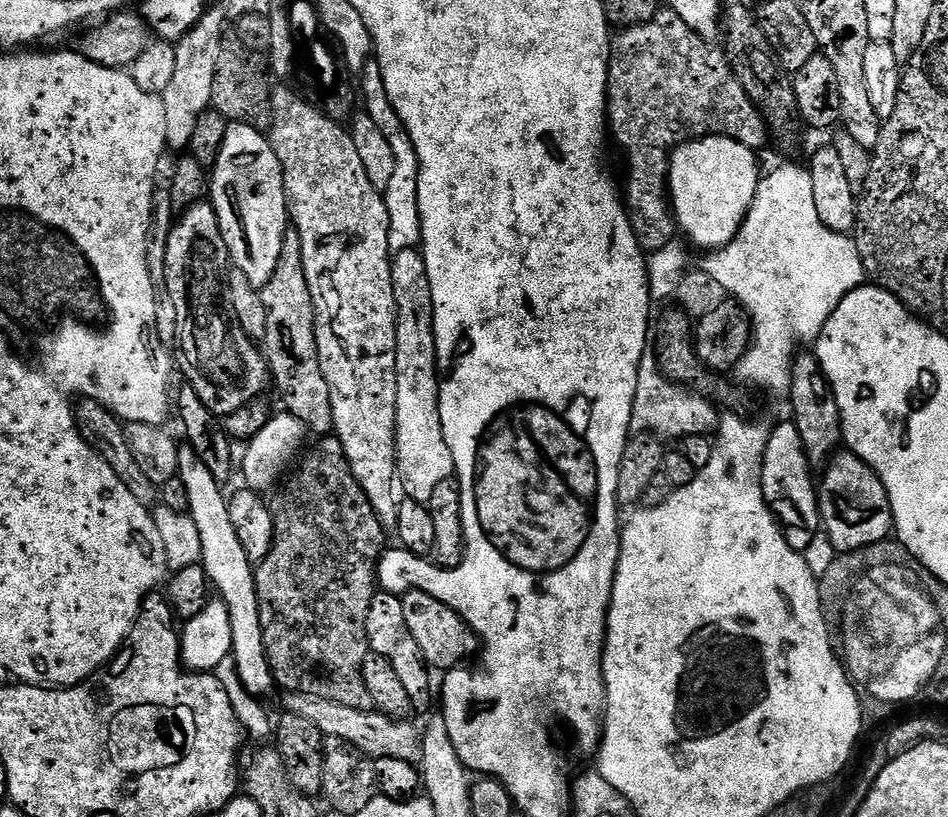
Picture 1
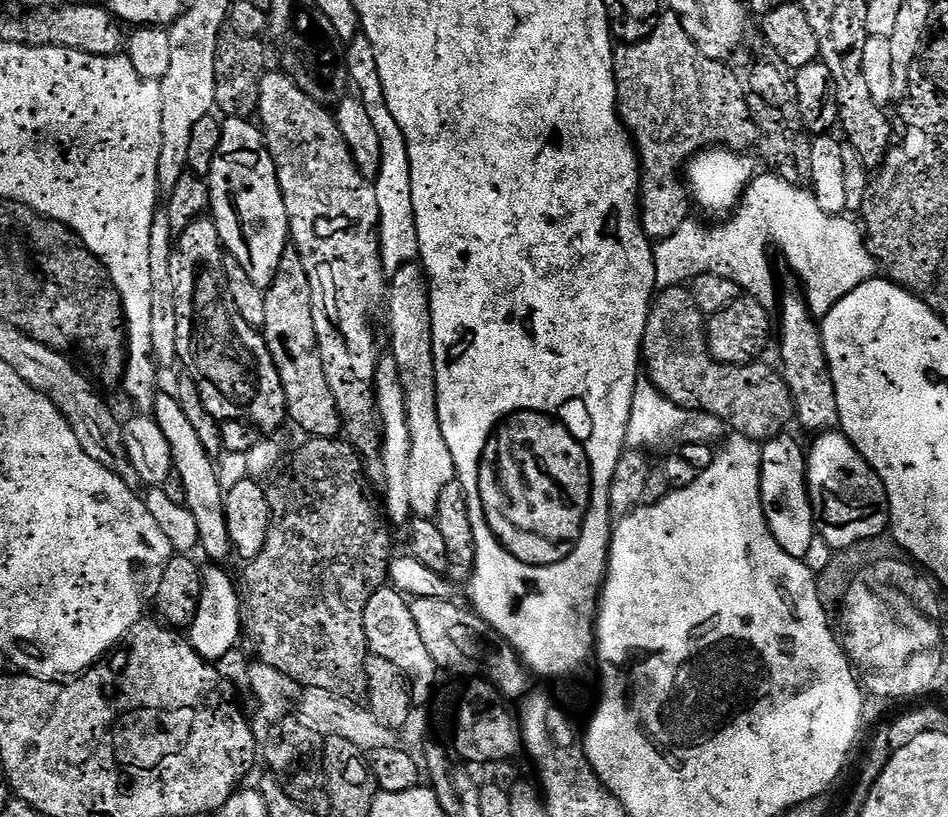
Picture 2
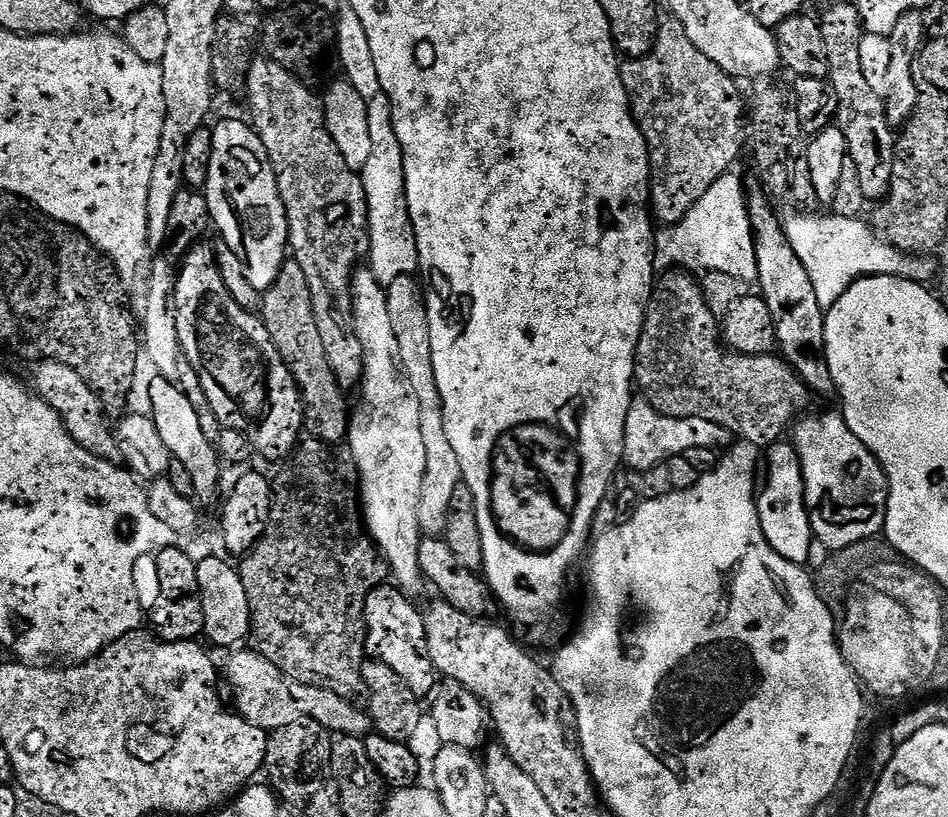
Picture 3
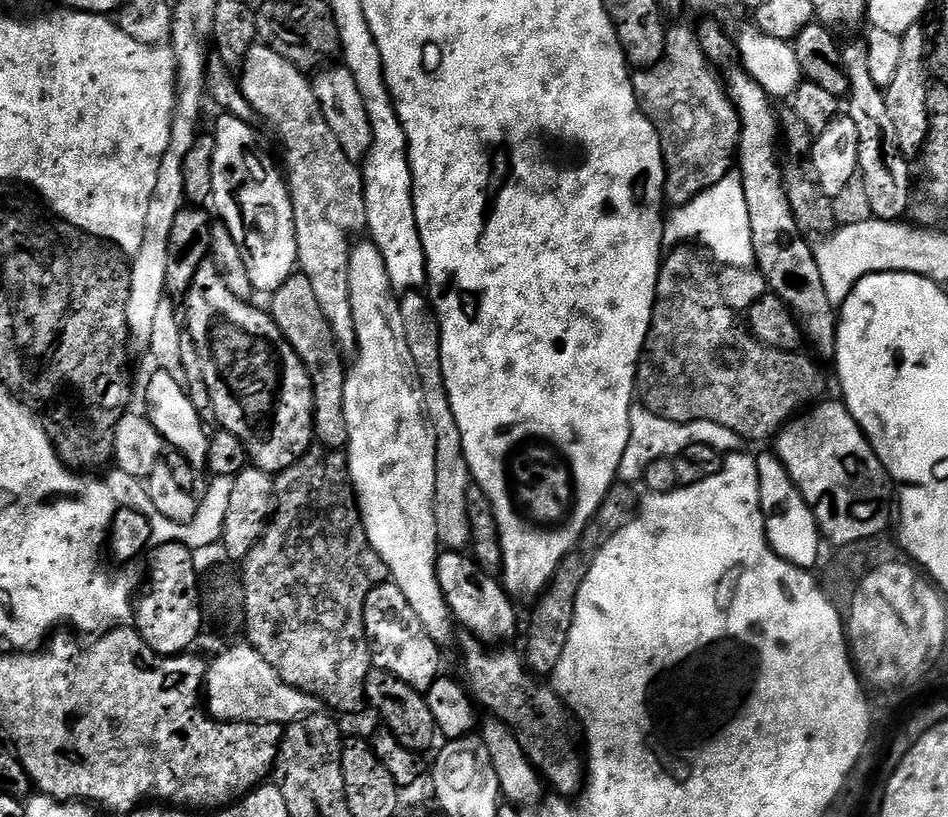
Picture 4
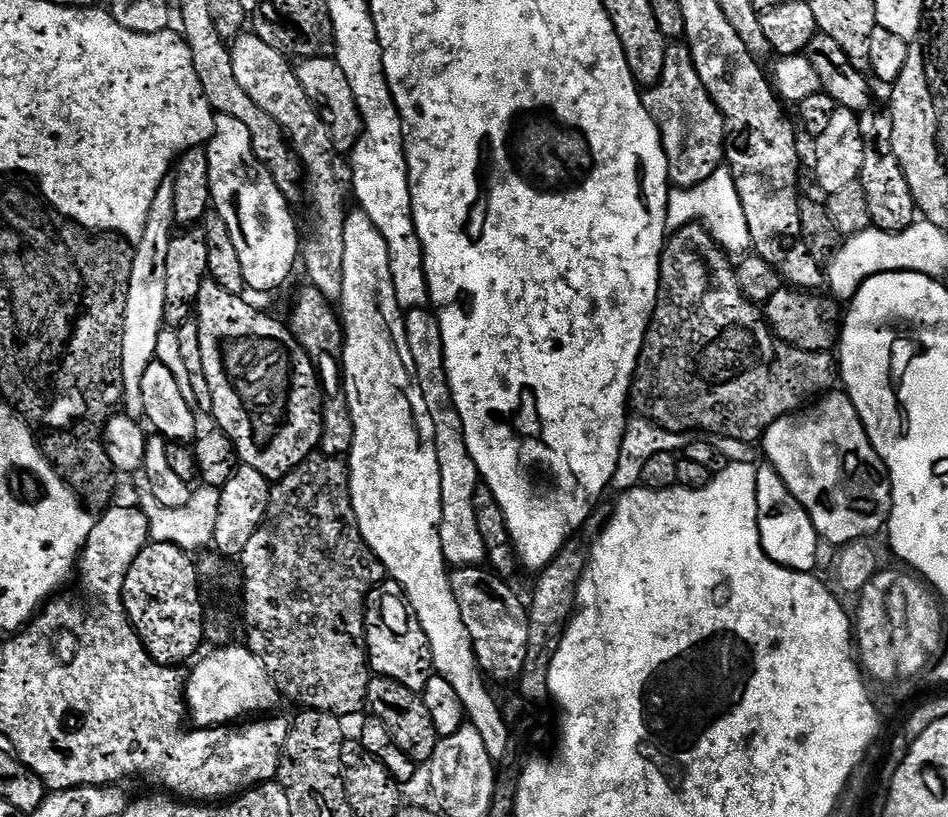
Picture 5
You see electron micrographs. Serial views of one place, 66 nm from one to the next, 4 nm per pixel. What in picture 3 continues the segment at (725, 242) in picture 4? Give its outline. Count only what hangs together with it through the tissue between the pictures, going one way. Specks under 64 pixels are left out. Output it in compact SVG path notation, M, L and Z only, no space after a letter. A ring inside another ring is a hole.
M727 175L719 176L682 222L665 227L664 233L655 237L654 248L657 253L676 252L685 269L734 274L734 278L752 282L757 279L752 217L746 200L744 204L743 190L728 179Z

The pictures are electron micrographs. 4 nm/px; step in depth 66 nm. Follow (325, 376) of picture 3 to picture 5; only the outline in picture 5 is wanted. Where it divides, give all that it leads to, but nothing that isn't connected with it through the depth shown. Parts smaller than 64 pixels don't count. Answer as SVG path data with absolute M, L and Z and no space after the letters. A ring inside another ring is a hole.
M305 286L292 304L292 313L286 316L294 338L306 350L306 354L317 365L328 364L326 372L327 399L324 402L324 429L320 439L319 451L326 456L347 457L354 442L354 418L348 409L348 397L342 392L342 349L344 346L344 326L333 301L322 290Z

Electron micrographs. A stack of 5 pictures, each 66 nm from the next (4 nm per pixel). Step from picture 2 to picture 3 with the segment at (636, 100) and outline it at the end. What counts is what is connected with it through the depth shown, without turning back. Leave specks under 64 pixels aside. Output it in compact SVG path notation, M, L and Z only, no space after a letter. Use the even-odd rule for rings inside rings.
M675 18L661 23L656 35L656 45L647 56L628 58L621 63L620 77L628 95L628 107L648 142L652 158L654 183L650 207L652 215L661 225L671 226L682 222L694 210L696 203L714 186L719 176L725 175L728 167L740 156L746 136L746 104L740 97L741 85L722 70L686 34L686 26Z

